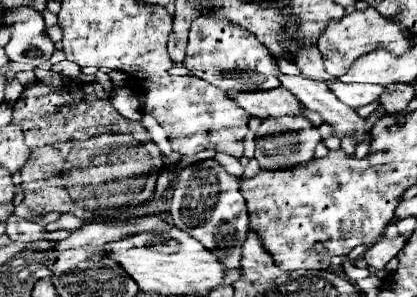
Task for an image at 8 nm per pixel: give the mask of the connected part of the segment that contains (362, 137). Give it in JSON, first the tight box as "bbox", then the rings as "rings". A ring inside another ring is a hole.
{"bbox":[280,75,372,145],"rings":[[[280,75],[280,83],[294,97],[298,97],[298,101],[306,109],[316,111],[332,127],[338,139],[344,139],[346,135],[352,133],[356,143],[368,143],[368,145],[372,143],[372,135],[364,129],[366,119],[360,117],[352,107],[340,103],[324,81]]]}

